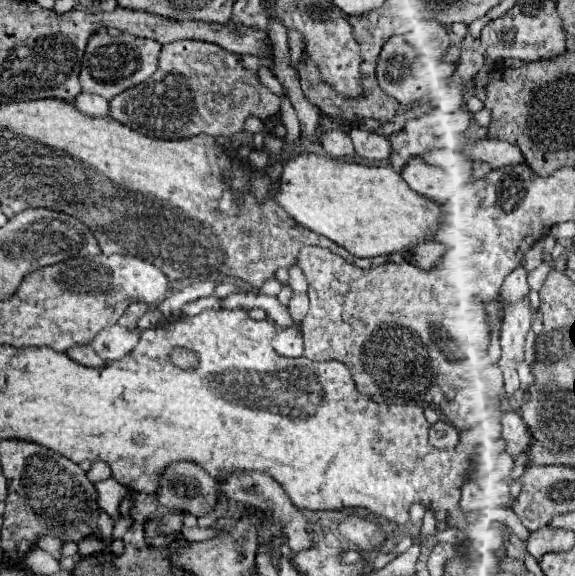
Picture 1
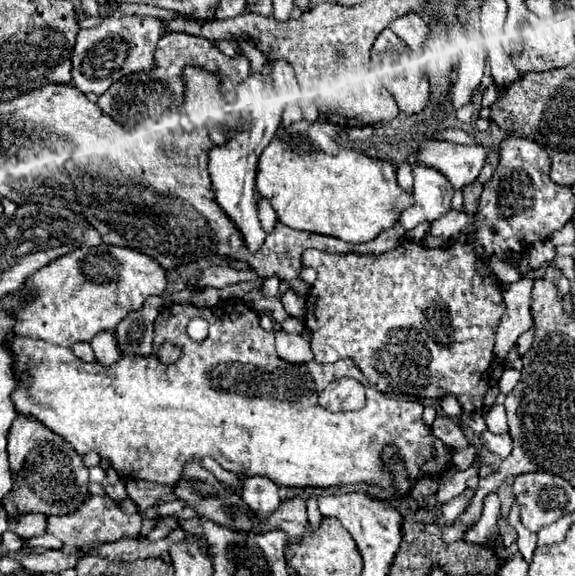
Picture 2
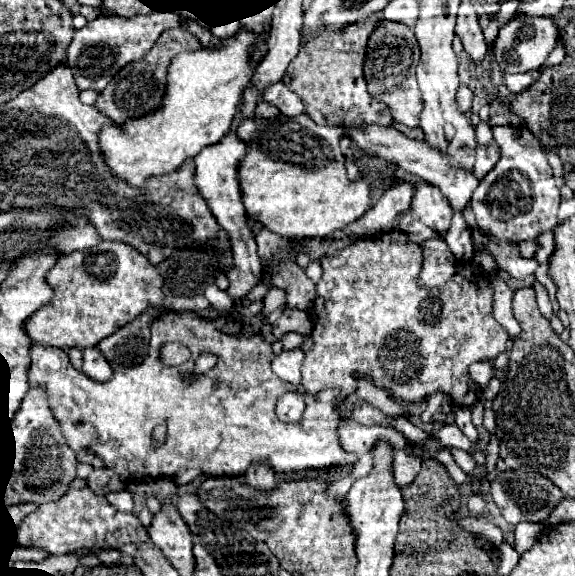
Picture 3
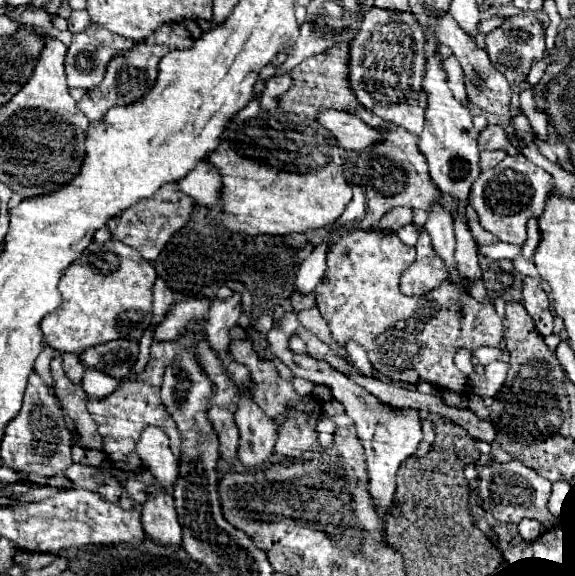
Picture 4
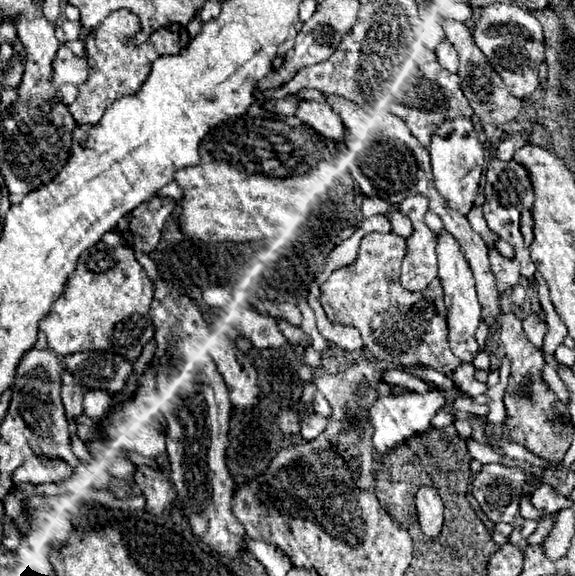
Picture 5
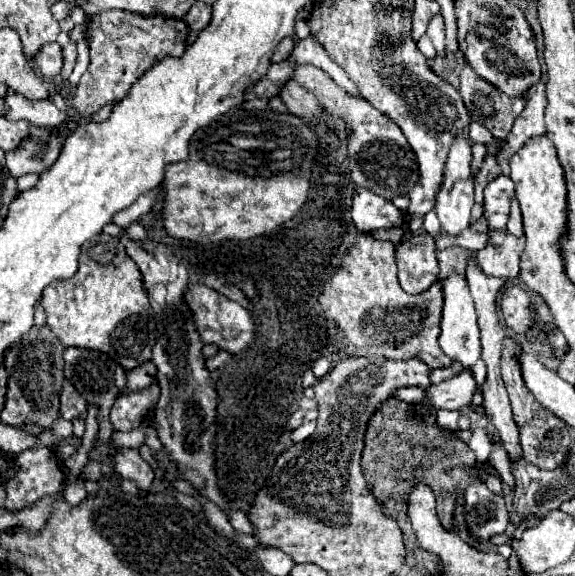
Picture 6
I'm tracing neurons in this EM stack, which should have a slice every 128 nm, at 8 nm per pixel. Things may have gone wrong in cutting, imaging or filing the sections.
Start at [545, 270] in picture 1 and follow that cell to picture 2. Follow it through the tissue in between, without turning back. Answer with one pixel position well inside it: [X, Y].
[518, 298]

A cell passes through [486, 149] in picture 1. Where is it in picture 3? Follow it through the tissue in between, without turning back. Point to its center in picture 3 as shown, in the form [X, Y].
[414, 157]

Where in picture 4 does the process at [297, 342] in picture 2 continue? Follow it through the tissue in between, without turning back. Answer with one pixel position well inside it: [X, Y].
[301, 386]

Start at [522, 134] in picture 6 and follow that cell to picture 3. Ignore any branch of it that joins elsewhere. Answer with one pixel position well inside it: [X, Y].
[487, 156]

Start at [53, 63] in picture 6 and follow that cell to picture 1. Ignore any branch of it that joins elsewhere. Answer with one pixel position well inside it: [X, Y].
[111, 65]

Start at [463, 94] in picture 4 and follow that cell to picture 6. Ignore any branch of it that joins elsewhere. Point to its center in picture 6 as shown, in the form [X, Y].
[437, 28]

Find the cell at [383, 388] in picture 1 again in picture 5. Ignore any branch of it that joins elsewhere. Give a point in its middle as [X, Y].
[404, 329]

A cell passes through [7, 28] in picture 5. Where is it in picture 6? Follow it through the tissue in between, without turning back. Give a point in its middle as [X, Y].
[3, 59]

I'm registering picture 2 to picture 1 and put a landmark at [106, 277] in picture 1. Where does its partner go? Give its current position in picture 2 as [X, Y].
[109, 270]

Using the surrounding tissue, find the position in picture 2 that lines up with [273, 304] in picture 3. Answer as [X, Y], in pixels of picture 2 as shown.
[277, 303]

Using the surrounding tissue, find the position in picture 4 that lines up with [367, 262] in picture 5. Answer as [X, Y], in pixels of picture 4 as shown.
[364, 266]

